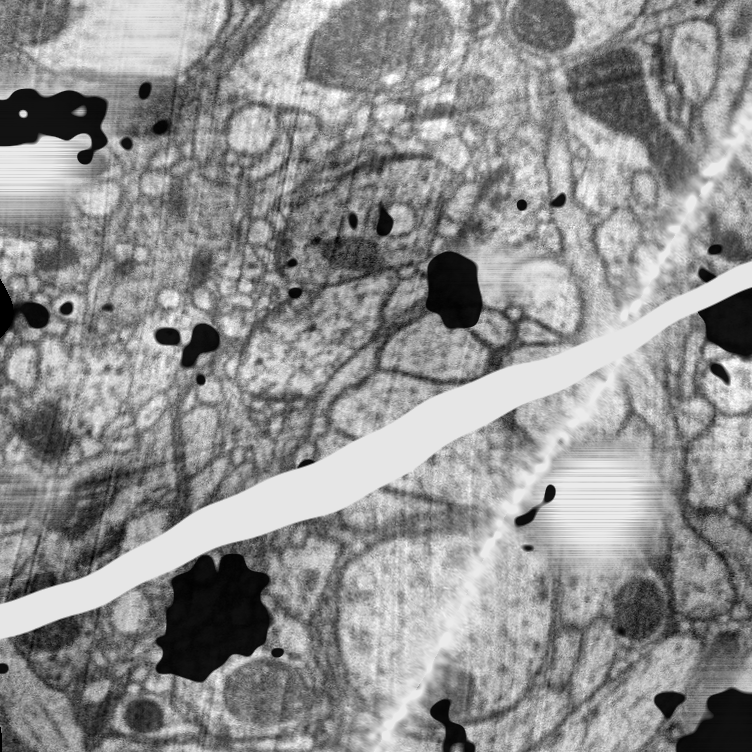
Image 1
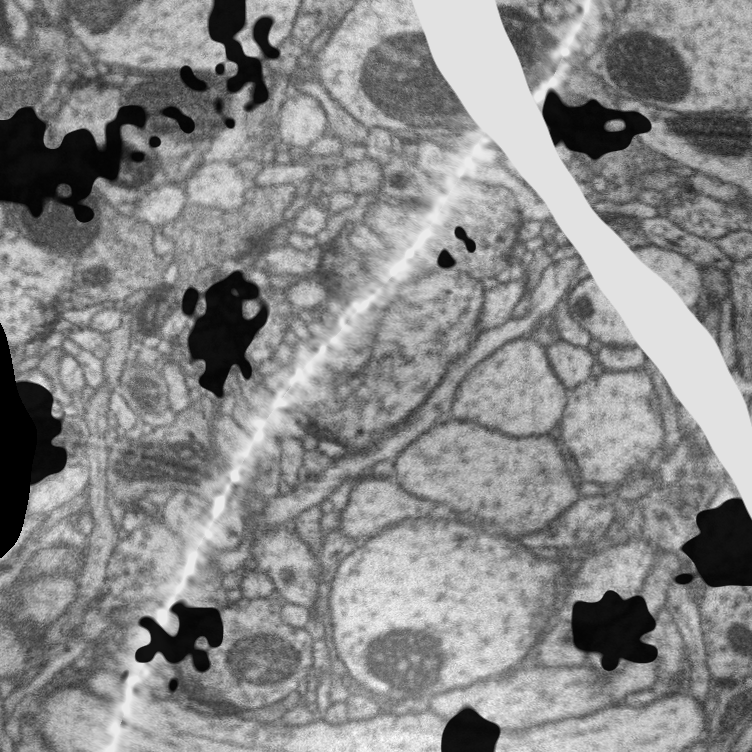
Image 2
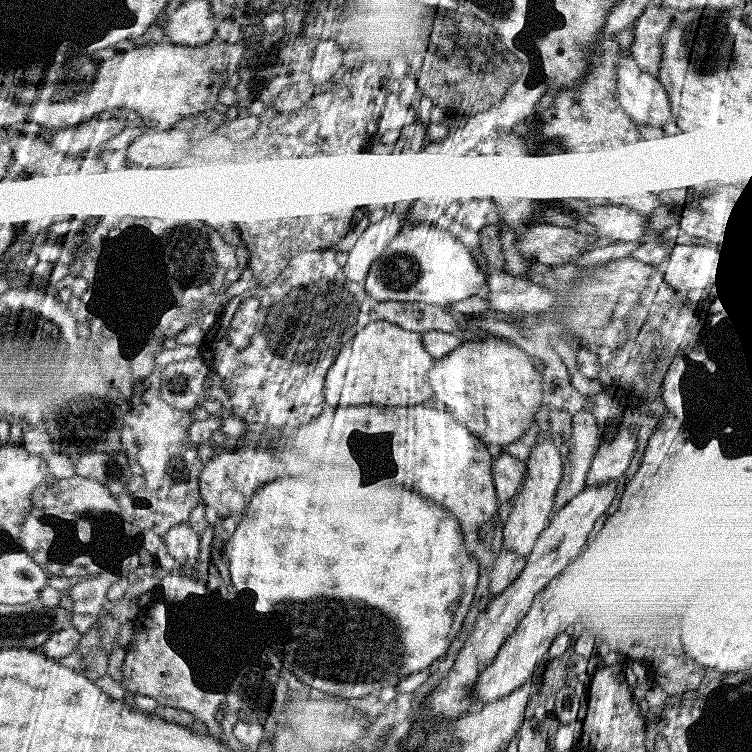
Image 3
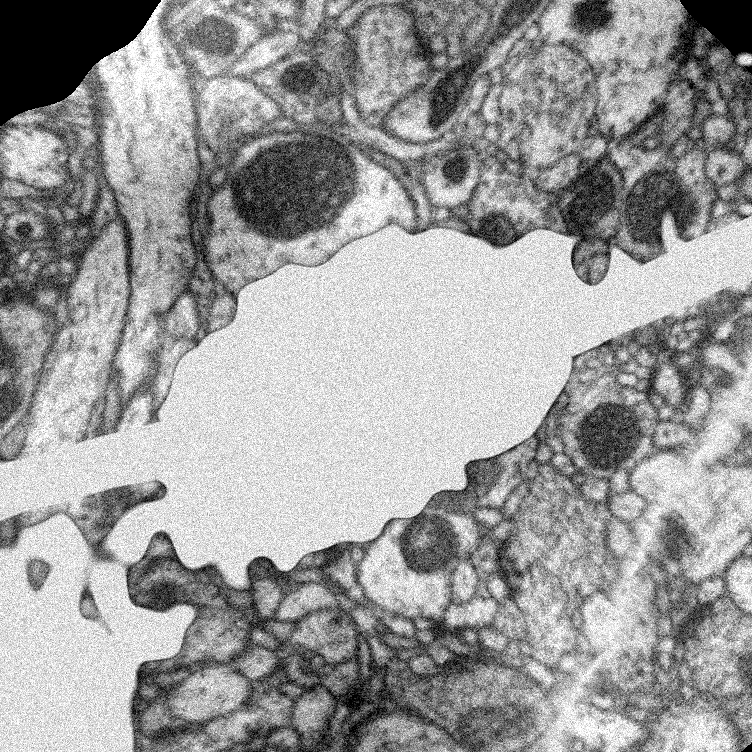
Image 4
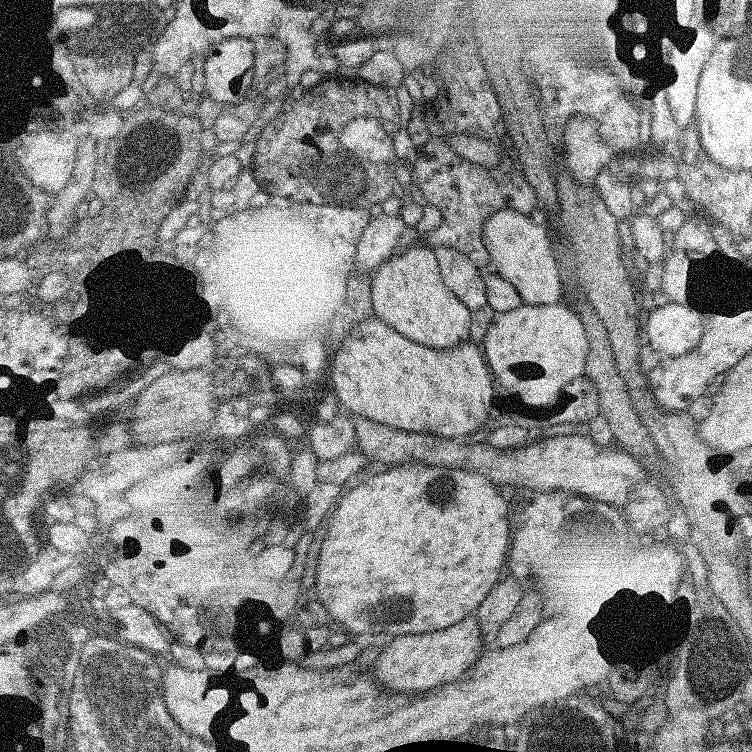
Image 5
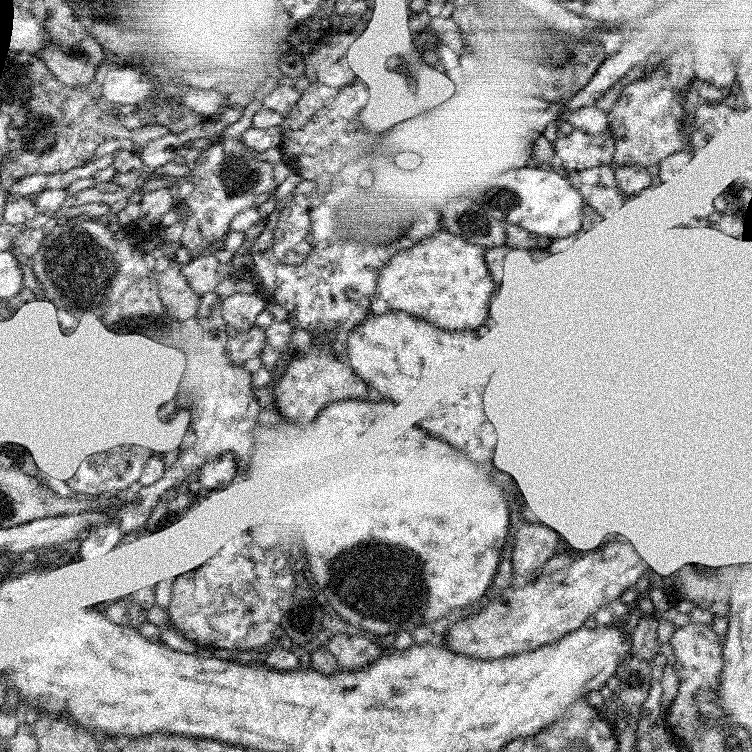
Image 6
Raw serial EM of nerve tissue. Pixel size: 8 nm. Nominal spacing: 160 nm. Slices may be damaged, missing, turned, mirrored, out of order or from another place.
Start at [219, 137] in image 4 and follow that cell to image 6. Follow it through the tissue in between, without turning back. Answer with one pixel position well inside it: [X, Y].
[351, 653]

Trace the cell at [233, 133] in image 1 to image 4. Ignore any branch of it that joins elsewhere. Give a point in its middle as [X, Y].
[745, 584]

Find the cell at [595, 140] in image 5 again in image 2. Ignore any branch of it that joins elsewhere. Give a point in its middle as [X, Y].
[742, 243]

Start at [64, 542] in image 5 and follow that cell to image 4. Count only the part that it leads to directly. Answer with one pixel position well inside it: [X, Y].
[547, 108]

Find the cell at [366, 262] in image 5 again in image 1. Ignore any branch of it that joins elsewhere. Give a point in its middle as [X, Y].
[413, 289]

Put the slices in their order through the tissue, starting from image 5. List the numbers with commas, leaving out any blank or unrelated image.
5, 1, 2, 6, 3, 4

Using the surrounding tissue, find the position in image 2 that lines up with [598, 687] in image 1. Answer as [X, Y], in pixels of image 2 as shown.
[596, 710]

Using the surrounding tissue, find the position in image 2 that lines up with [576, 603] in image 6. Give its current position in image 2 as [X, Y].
[617, 686]

